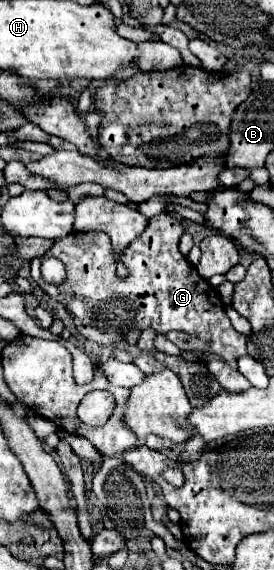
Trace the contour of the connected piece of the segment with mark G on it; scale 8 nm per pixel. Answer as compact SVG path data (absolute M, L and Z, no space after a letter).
M168 213L152 217L144 235L134 239L134 243L122 251L120 261L126 265L130 275L126 279L118 279L114 269L118 257L112 251L108 235L102 231L76 231L54 241L54 247L46 253L46 257L58 257L64 263L66 279L60 285L46 283L40 273L42 257L32 259L32 279L44 289L46 295L62 305L76 301L82 303L82 309L88 307L90 319L98 319L100 311L102 327L88 325L88 339L98 345L118 347L124 343L124 335L130 329L154 329L156 335L182 331L210 343L208 353L220 355L220 359L224 359L232 369L238 369L236 359L246 355L248 339L232 327L218 291L214 291L212 285L200 277L196 267L190 265L178 251L182 233L184 229L180 221Z

